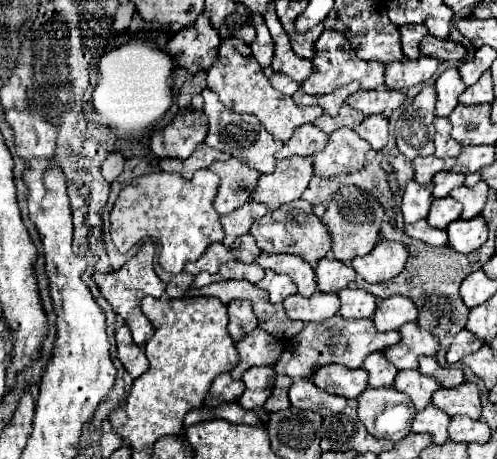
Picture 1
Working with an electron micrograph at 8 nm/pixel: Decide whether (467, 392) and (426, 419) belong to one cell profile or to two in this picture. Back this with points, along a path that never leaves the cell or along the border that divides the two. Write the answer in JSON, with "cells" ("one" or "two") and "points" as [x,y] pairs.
{"cells":"two","points":[[432,403],[437,408],[439,408],[439,410],[442,410],[443,412],[445,412],[445,414],[448,414],[452,419]]}

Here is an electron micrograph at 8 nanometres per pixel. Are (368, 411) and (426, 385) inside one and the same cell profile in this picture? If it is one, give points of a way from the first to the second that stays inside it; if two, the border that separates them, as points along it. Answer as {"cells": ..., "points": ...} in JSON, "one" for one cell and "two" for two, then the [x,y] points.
{"cells":"two","points":[[393,387],[395,387],[395,390],[398,390],[399,392],[406,394],[411,399],[411,402],[413,403],[415,410],[417,411]]}

